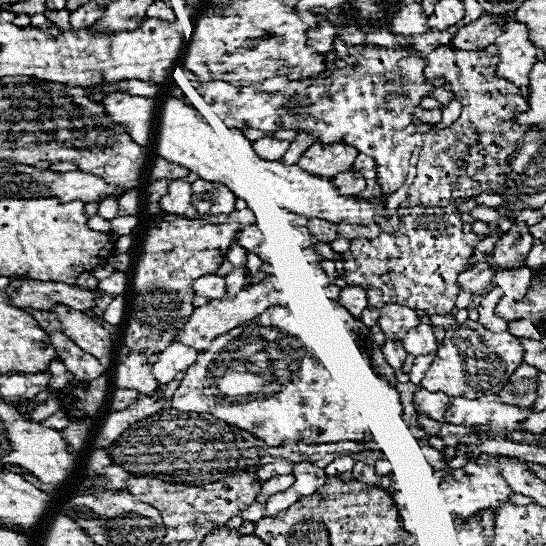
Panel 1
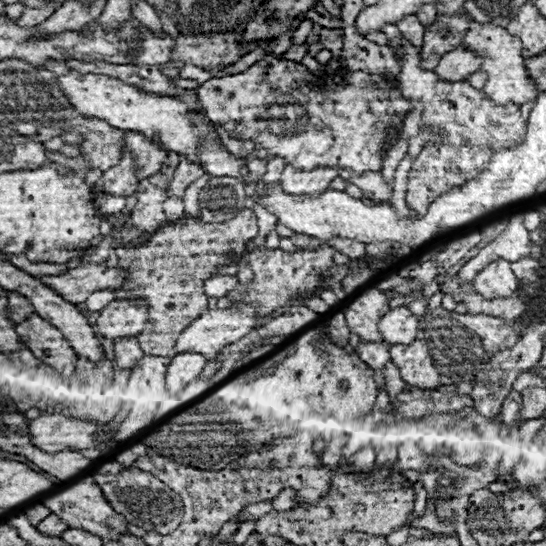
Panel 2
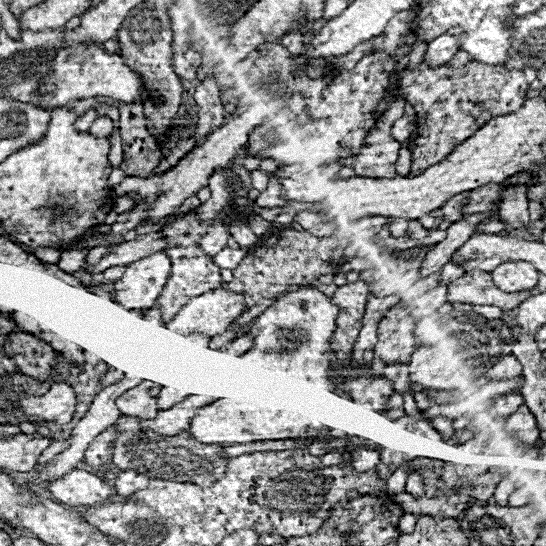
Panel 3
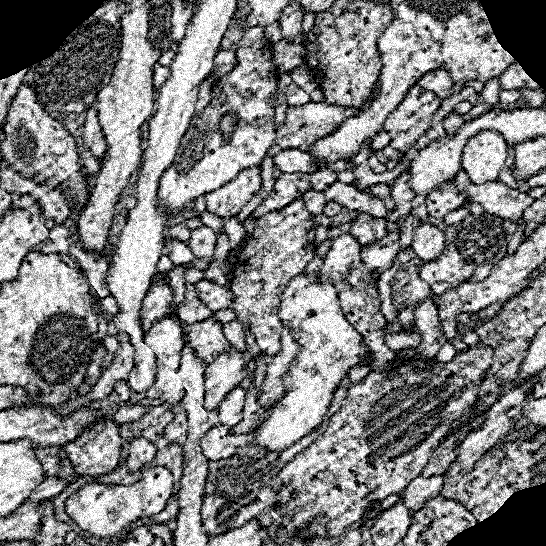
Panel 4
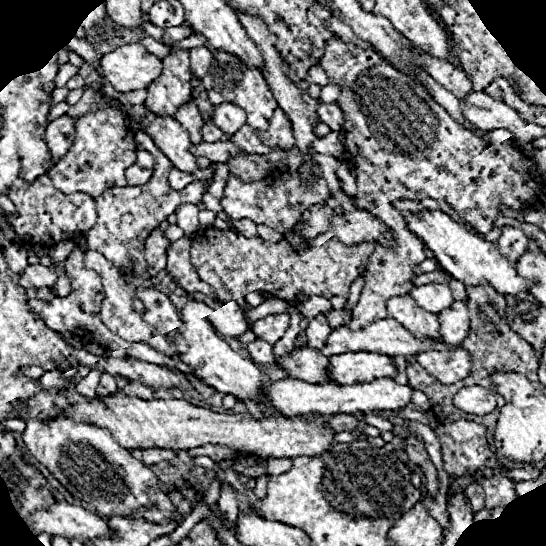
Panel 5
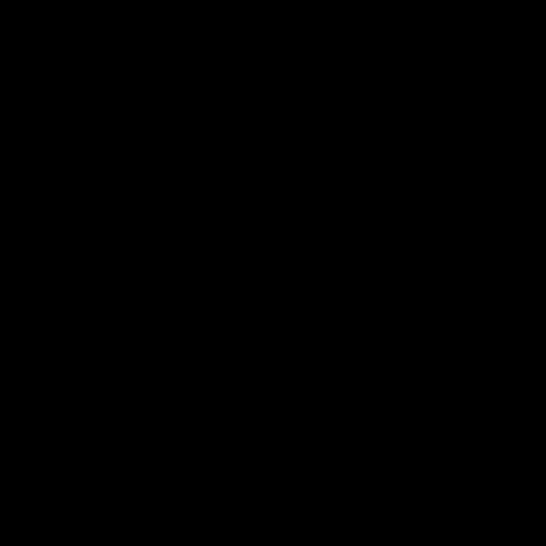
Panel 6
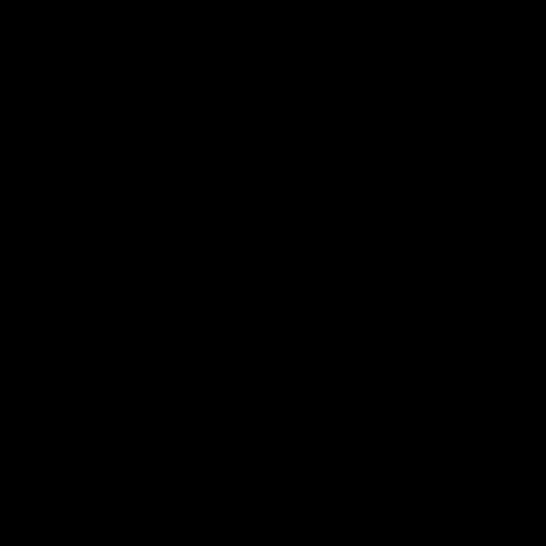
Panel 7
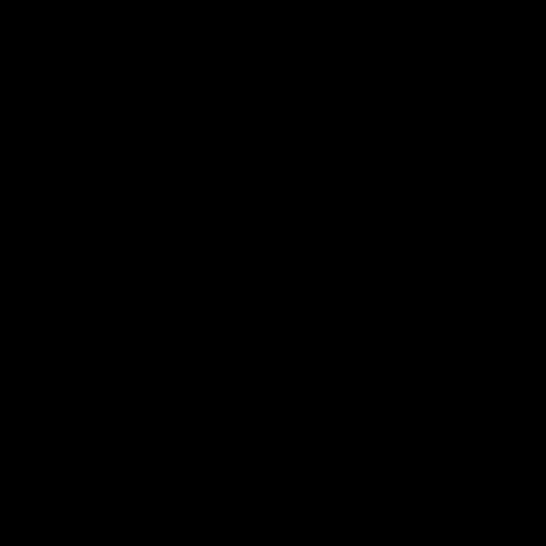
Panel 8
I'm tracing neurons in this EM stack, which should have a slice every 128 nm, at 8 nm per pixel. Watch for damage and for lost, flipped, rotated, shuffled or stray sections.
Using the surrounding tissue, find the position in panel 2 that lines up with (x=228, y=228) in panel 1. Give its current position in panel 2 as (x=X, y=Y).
(x=242, y=229)

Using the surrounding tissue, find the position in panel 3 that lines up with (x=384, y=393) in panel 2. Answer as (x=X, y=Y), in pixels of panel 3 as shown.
(x=406, y=398)

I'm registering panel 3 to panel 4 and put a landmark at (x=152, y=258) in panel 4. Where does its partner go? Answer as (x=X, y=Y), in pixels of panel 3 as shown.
(x=190, y=192)

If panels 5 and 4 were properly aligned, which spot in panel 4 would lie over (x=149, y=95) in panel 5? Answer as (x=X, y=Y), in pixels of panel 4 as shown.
(x=457, y=164)

